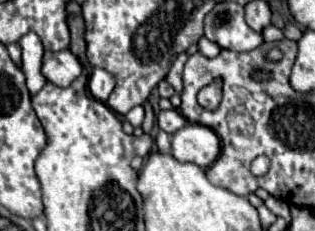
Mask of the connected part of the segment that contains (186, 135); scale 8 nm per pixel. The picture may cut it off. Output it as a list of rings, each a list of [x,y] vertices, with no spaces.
[[[187,123],[171,137],[171,155],[181,163],[189,161],[201,169],[209,167],[217,159],[219,151],[219,137],[213,133],[213,129],[197,123]]]

